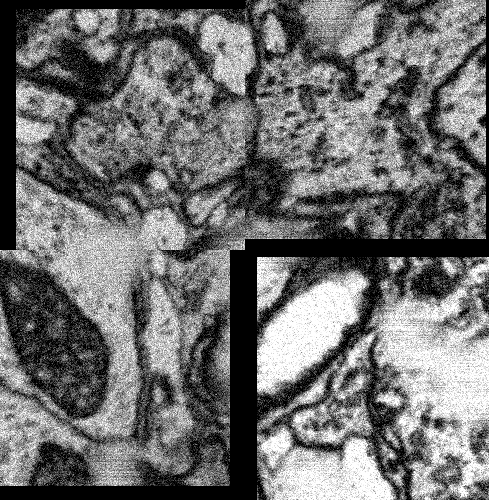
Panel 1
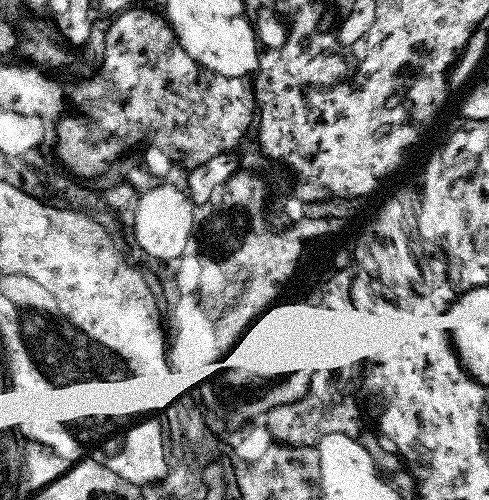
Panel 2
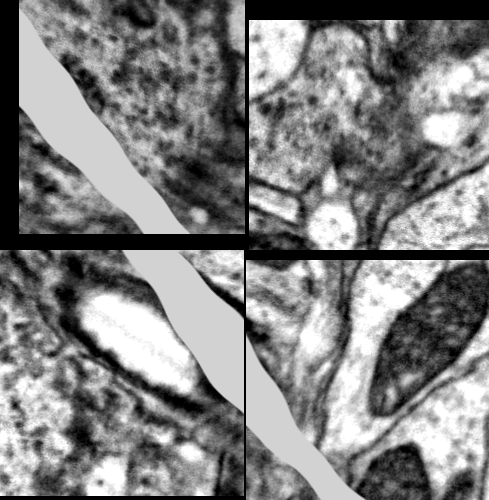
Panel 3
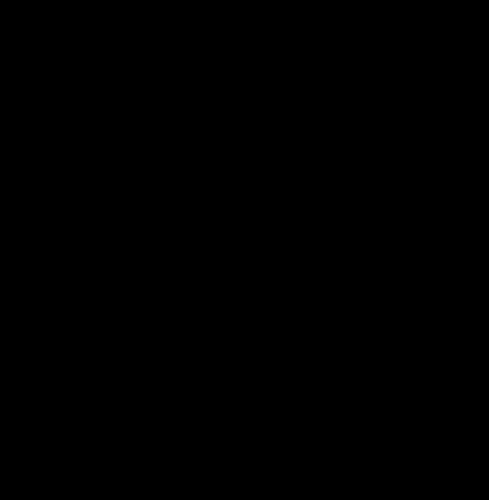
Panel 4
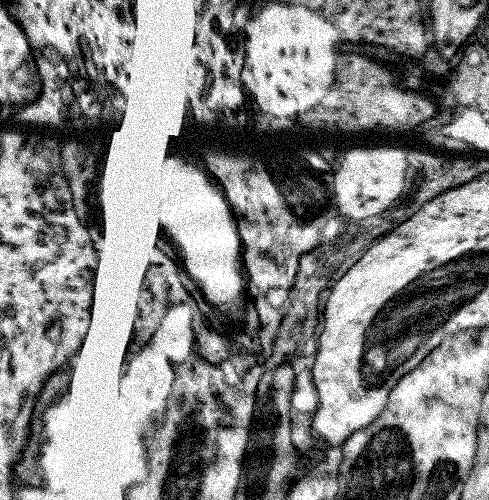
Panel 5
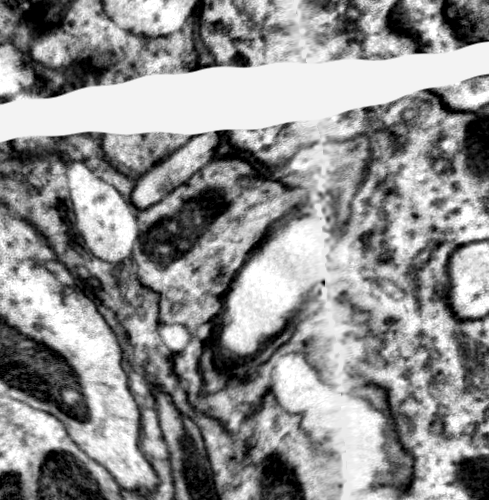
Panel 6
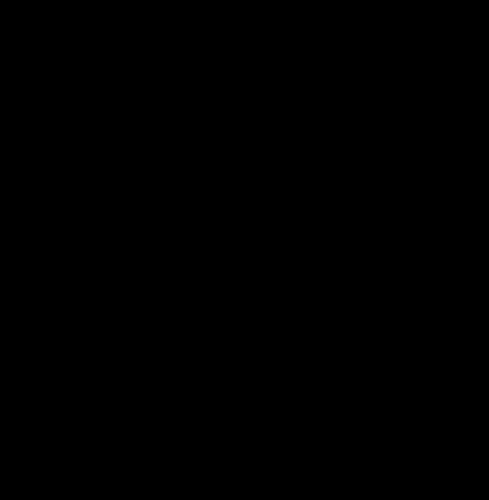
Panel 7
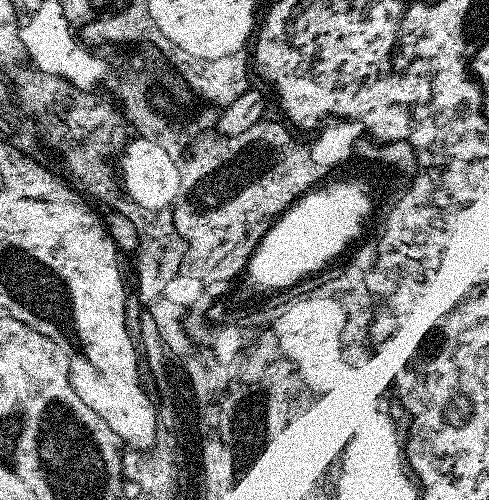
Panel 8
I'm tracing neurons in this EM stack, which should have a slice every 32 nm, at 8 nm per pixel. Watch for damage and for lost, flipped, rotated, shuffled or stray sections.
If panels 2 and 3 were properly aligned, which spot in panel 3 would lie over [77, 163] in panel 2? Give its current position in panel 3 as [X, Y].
[395, 168]

